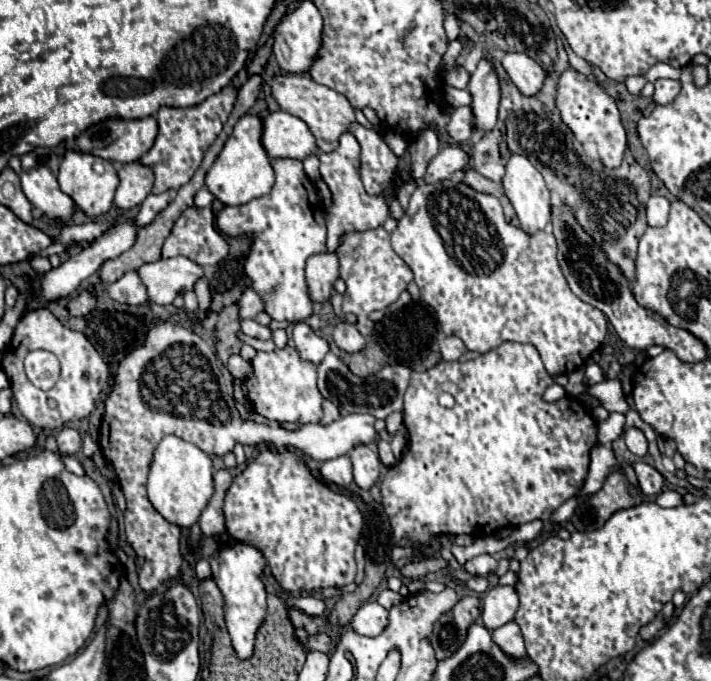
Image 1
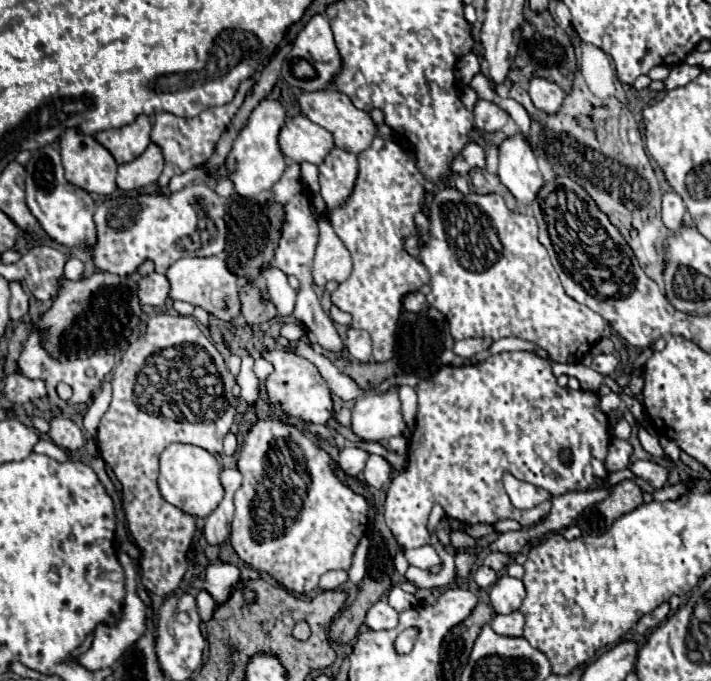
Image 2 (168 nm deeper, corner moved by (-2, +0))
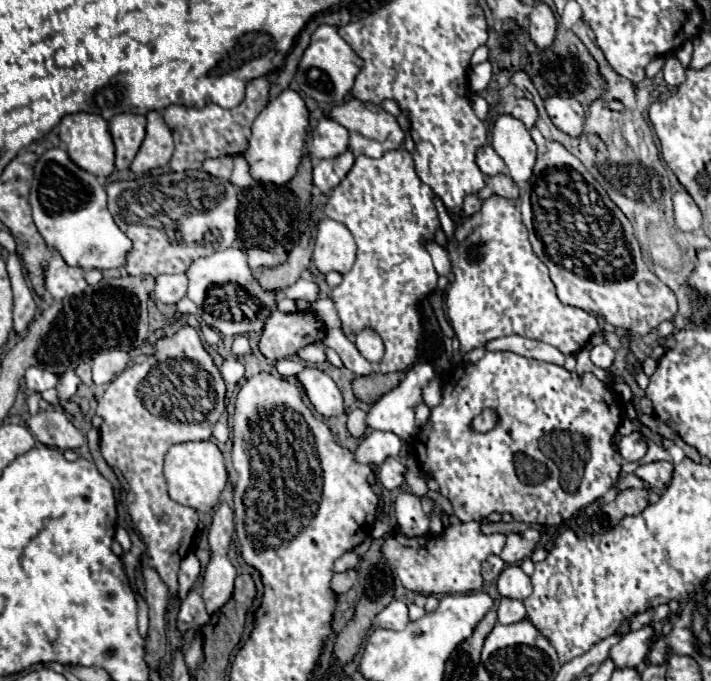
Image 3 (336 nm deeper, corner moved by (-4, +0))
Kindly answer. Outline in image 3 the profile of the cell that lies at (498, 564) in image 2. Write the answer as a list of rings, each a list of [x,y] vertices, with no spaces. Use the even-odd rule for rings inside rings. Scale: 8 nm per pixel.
[[[528,528],[528,531],[524,531],[524,533],[512,533],[512,535],[508,535],[508,541],[506,541],[500,557],[508,565],[520,563],[522,559],[532,555],[532,551],[536,549],[538,543],[540,543],[540,531],[536,531],[536,529]]]

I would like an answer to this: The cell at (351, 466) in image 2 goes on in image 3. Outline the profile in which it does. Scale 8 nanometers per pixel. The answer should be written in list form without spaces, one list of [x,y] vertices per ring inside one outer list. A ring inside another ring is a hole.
[[[372,431],[364,439],[360,439],[360,445],[356,449],[356,459],[360,463],[382,463],[386,457],[396,457],[402,449],[404,441],[390,431]]]

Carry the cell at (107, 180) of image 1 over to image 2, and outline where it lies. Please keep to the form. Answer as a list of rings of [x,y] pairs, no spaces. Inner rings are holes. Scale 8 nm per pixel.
[[[66,131],[66,135],[60,137],[60,155],[64,165],[64,175],[72,185],[84,189],[86,193],[96,193],[96,195],[112,195],[116,191],[118,165],[114,157],[100,143],[96,143],[94,137],[84,137],[78,135],[76,131]]]

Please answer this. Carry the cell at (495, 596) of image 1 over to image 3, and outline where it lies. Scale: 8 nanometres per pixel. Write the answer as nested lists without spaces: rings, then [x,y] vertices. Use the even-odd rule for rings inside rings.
[[[508,565],[498,577],[498,591],[502,597],[526,599],[532,593],[532,583],[520,565]]]

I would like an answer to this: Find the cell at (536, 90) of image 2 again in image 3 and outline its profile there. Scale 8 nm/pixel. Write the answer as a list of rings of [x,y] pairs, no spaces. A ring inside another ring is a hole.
[[[554,95],[544,99],[544,105],[552,123],[560,131],[564,131],[570,137],[578,137],[582,133],[582,127],[586,123],[586,111],[576,99]]]

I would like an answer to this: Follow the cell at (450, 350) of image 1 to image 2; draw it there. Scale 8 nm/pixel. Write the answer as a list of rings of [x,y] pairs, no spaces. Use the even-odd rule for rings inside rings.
[[[462,339],[462,341],[456,341],[454,353],[460,357],[472,357],[472,355],[488,349],[490,345],[492,345],[490,339]]]

